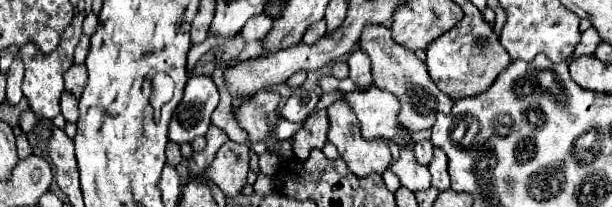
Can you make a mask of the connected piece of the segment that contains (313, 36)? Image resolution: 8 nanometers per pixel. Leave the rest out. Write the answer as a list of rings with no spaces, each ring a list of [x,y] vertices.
[[[320,19],[320,21],[312,23],[312,25],[306,29],[306,33],[304,33],[304,37],[302,37],[302,43],[314,45],[314,43],[318,43],[324,35],[326,35],[326,25],[324,25],[324,21]]]

